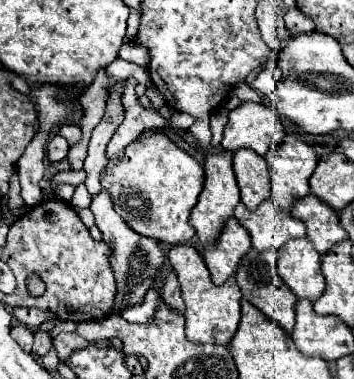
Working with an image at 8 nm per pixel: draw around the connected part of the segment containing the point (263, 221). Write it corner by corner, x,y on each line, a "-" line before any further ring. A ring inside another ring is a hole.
267,199
259,205
259,209
247,209
243,203
235,207
237,221
249,231
253,239
253,247
263,249
279,249
289,239
299,239
305,235
303,221
285,213
279,205
273,205
273,199

